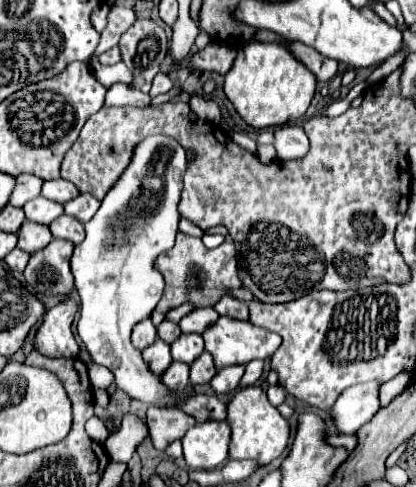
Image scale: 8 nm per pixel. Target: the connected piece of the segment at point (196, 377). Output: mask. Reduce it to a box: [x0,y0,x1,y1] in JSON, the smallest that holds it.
[191,352,217,384]

